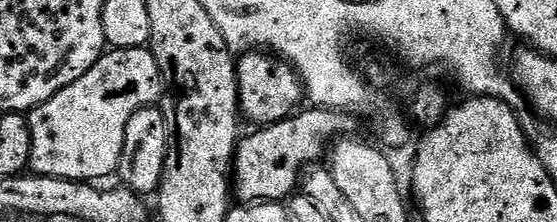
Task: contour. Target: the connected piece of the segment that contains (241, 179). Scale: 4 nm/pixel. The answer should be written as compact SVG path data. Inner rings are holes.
M300 109L290 118L275 122L272 126L252 129L248 138L247 135L240 137L233 163L233 190L240 203L282 203L290 199L296 193L304 171L318 163L319 157L323 153L326 155L336 140L356 133L356 119L352 115L341 110L310 109Z

